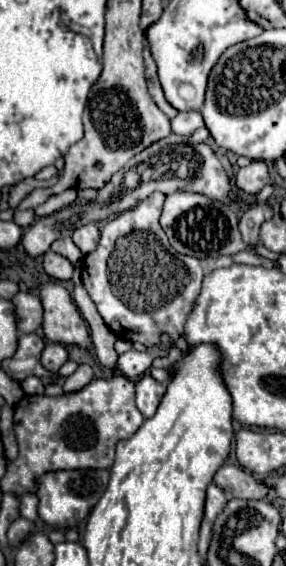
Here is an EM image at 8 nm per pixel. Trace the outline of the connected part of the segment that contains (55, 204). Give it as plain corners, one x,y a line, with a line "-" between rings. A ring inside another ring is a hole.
66,190
66,192
62,192
62,194
56,194
56,196
48,198
48,200
46,200
44,204
40,204
34,212
36,212
36,216
46,216
46,214
58,212
58,210
74,204
76,198
78,198
78,196
76,196
76,190

